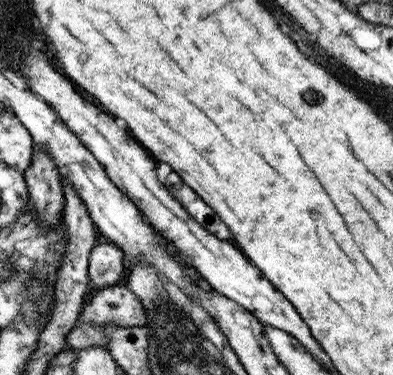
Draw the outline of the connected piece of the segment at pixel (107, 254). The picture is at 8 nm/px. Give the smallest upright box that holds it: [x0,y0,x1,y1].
[88,237,124,289]

